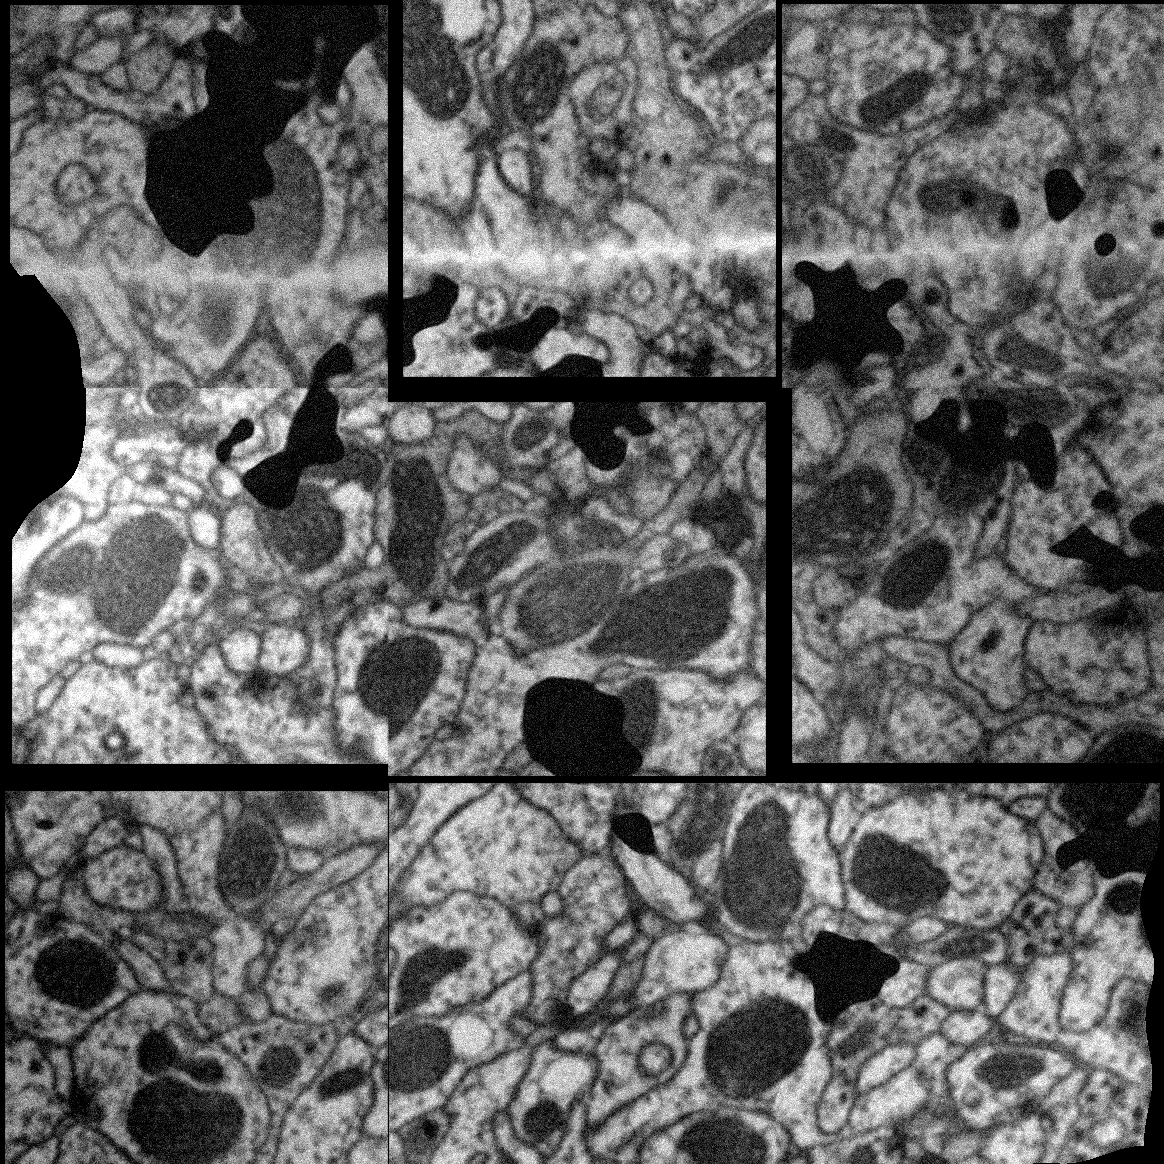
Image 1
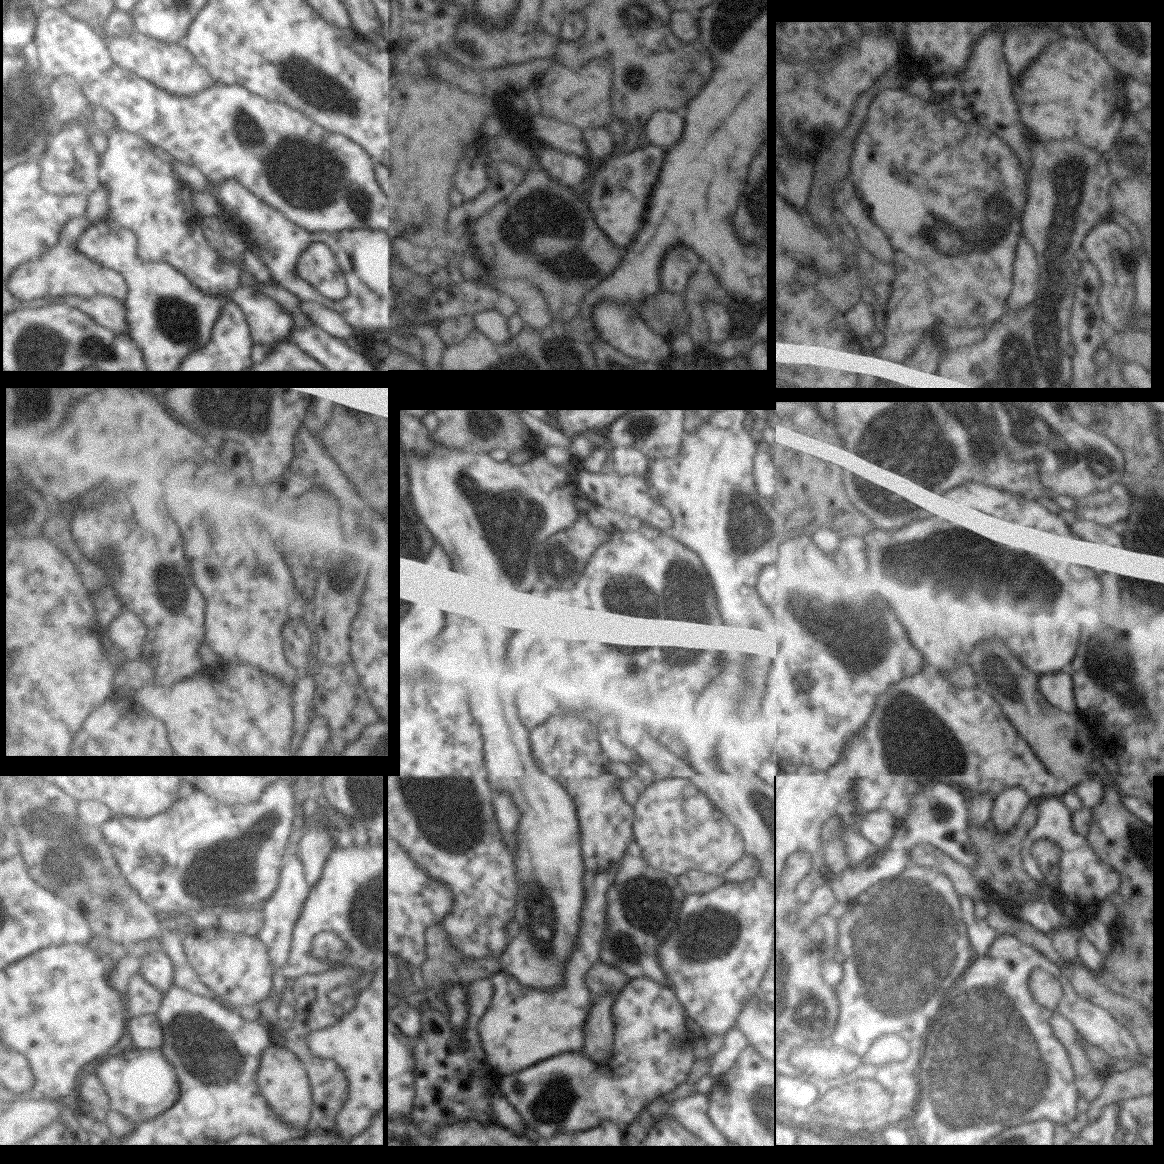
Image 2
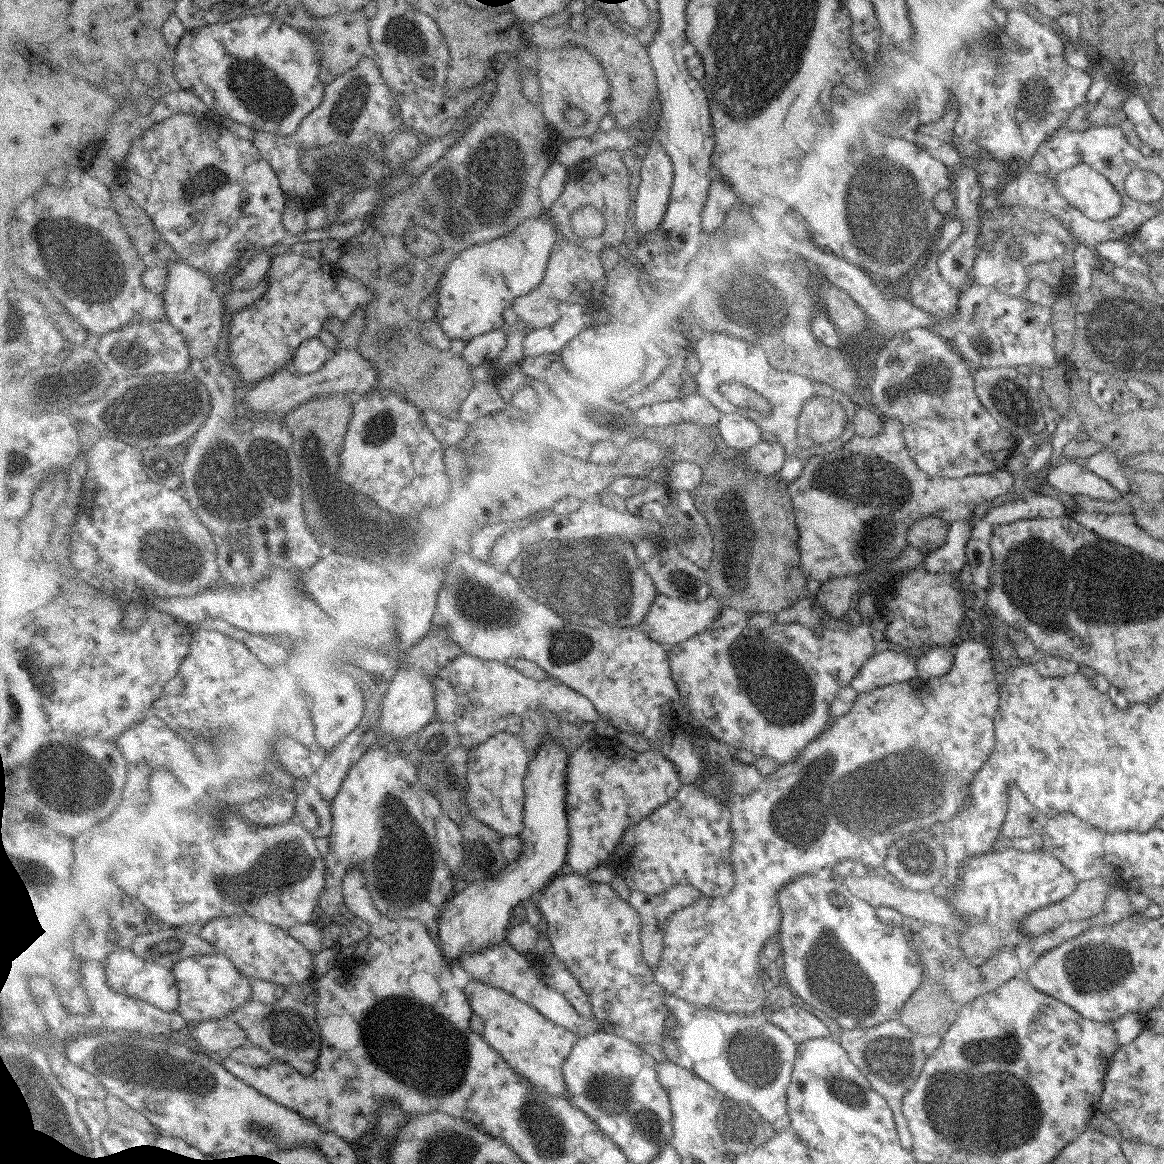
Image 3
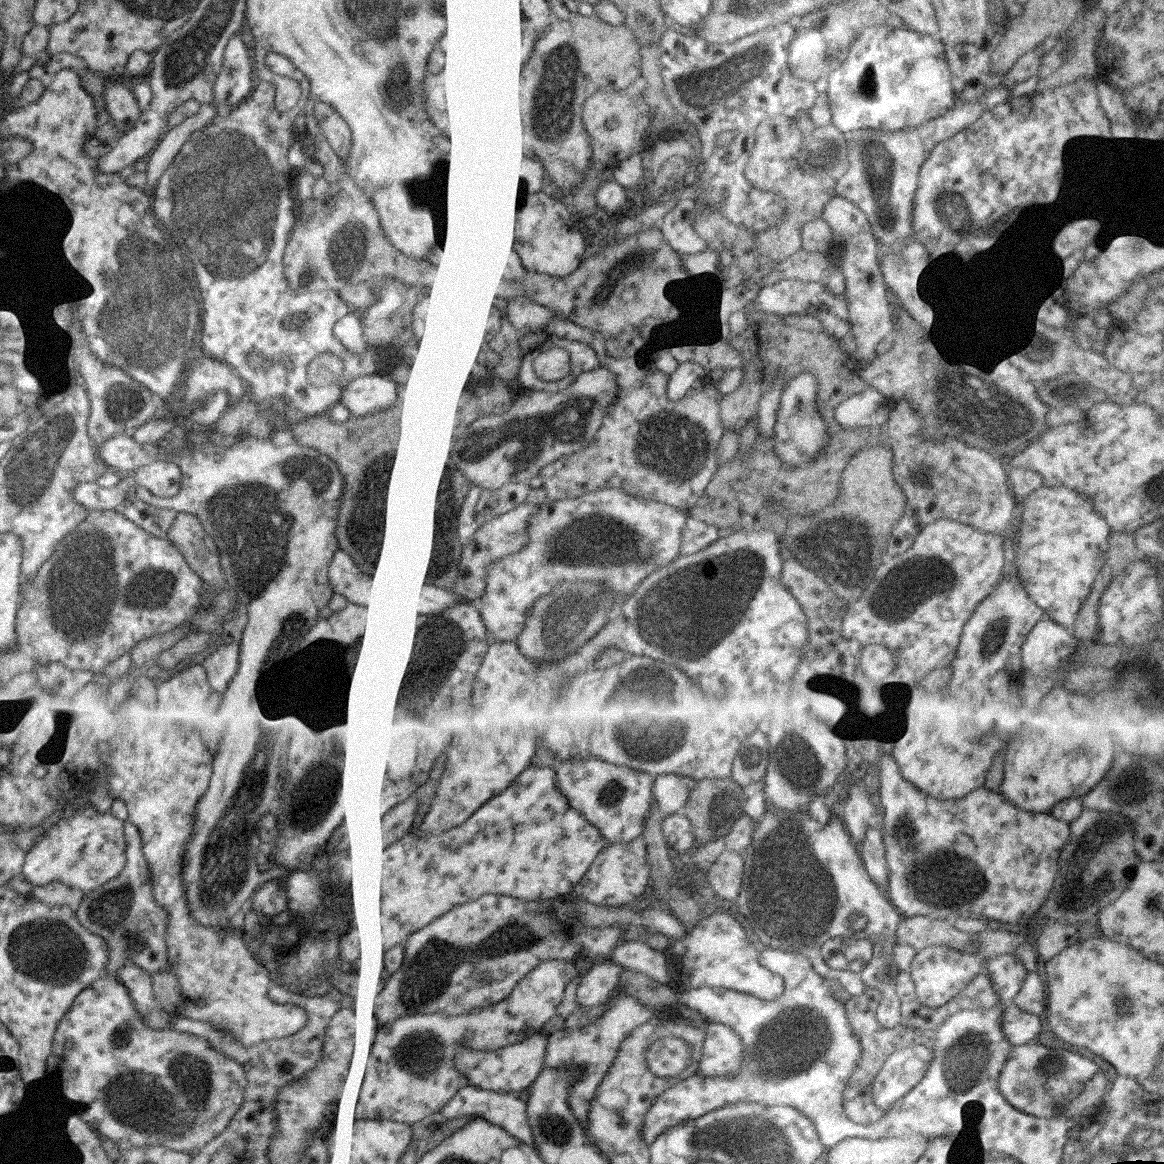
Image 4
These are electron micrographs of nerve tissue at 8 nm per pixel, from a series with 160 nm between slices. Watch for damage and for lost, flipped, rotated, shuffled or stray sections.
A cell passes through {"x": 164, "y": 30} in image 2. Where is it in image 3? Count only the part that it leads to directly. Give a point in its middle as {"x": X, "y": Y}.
{"x": 610, "y": 787}

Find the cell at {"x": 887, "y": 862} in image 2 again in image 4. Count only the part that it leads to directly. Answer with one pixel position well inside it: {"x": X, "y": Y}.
{"x": 184, "y": 68}

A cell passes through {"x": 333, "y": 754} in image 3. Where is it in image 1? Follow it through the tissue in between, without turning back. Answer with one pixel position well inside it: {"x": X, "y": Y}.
{"x": 839, "y": 830}

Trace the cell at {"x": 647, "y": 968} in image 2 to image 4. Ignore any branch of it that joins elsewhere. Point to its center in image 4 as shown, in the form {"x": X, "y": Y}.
{"x": 121, "y": 911}

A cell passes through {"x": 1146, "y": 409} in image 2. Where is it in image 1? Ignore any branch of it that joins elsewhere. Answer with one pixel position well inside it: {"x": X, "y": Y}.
{"x": 396, "y": 541}

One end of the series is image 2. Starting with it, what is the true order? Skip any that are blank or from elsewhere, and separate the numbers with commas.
2, 4, 1, 3

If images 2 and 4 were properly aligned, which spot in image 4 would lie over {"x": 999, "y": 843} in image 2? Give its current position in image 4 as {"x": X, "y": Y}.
{"x": 124, "y": 101}

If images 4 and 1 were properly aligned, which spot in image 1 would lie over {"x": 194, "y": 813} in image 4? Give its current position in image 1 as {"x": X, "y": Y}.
{"x": 215, "y": 829}

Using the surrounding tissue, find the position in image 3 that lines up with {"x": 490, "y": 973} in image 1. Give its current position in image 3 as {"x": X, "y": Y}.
{"x": 676, "y": 973}

